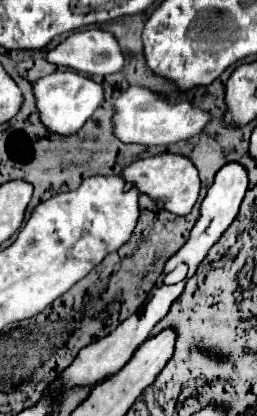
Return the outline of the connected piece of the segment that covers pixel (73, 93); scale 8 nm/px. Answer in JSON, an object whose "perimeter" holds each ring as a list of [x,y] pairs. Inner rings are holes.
{"perimeter":[[[65,70],[65,72],[53,72],[37,82],[33,82],[33,96],[35,96],[35,108],[39,112],[41,124],[51,132],[51,134],[75,134],[81,130],[85,120],[95,112],[95,108],[103,102],[103,88],[93,82],[91,78]]]}

